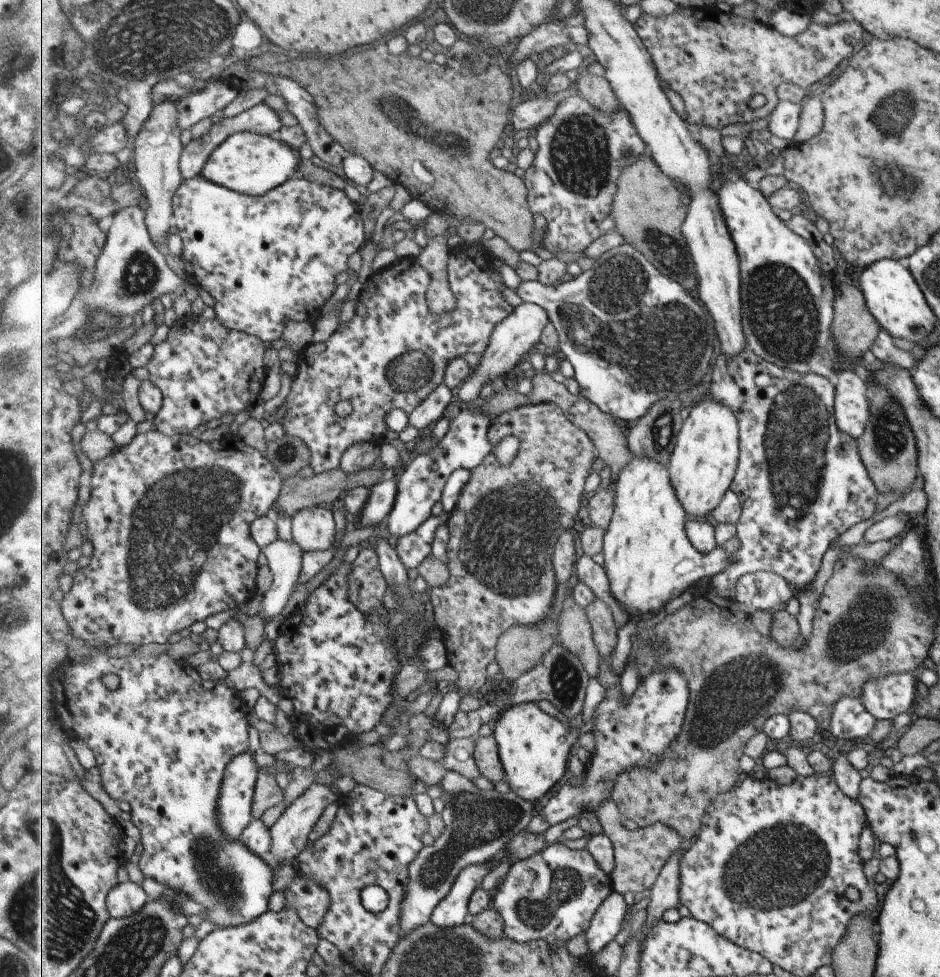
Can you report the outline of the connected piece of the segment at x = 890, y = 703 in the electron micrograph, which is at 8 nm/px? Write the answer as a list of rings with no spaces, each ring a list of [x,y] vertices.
[[[912,672],[867,678],[858,699],[875,720],[891,720],[911,708],[917,696],[916,679],[917,674]]]

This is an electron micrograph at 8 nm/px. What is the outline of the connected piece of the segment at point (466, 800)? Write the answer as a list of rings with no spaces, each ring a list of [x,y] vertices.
[[[453,771],[447,772],[441,782],[445,792],[442,797],[446,805],[442,812],[445,832],[432,845],[424,846],[409,868],[407,894],[401,904],[404,935],[432,920],[435,908],[449,894],[463,868],[485,864],[501,854],[511,838],[525,831],[533,820],[534,802],[521,798],[512,790],[507,793],[479,790],[470,778]]]

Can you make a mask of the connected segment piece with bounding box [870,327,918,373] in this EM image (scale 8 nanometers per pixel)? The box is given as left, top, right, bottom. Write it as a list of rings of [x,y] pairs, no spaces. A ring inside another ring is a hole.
[[[879,327],[879,332],[877,332],[873,346],[870,348],[873,356],[882,363],[895,364],[895,366],[901,366],[911,373],[915,372],[918,363],[917,352],[897,348],[891,337],[883,328]]]

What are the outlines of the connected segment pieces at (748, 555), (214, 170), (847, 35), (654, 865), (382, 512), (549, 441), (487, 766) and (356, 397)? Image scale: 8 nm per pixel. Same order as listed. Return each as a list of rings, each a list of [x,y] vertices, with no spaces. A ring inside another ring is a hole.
[[[749,347],[735,358],[720,353],[710,380],[708,393],[713,400],[729,406],[739,421],[740,458],[731,489],[742,501],[742,518],[736,523],[741,546],[731,556],[733,564],[715,574],[711,585],[720,597],[738,601],[737,582],[745,574],[775,572],[791,584],[797,596],[813,582],[830,543],[857,522],[873,515],[879,494],[858,456],[857,440],[843,434],[835,424],[831,380],[771,364],[757,357]]]
[[[247,131],[233,134],[218,146],[207,160],[201,175],[235,192],[249,196],[263,196],[298,176],[301,162],[297,149],[291,148],[276,136],[270,137]]]
[[[679,5],[677,12],[673,12],[673,14],[665,16],[665,18],[657,18],[655,16],[651,16],[651,14],[642,12],[641,16],[634,23],[634,26],[638,29],[639,36],[642,36],[643,42],[646,44],[646,47],[649,49],[649,52],[652,54],[652,58],[658,67],[658,78],[667,84],[671,90],[676,91],[679,96],[682,97],[682,100],[685,101],[687,122],[689,124],[707,125],[718,130],[721,128],[727,128],[727,125],[731,124],[751,124],[751,120],[767,118],[767,114],[772,114],[781,101],[778,95],[778,88],[781,84],[793,83],[797,84],[799,88],[806,90],[807,86],[811,86],[813,82],[817,82],[817,80],[825,78],[825,76],[827,76],[827,74],[829,74],[829,72],[831,72],[831,70],[833,70],[833,68],[835,68],[843,58],[847,58],[847,56],[853,52],[853,48],[851,48],[849,40],[851,40],[851,36],[859,36],[859,34],[861,34],[861,30],[855,26],[855,20],[852,19],[851,21],[839,20],[833,24],[810,22],[807,25],[807,28],[805,28],[803,32],[799,32],[796,37],[785,36],[785,34],[777,32],[777,30],[769,24],[763,24],[755,19],[747,20],[733,14],[732,12],[727,14],[719,11],[717,7],[711,6],[702,9],[699,7],[695,8]],[[757,94],[762,94],[766,97],[766,105],[761,108],[755,108],[755,96],[757,96]]]
[[[613,799],[605,800],[605,804],[596,813],[603,825],[603,833],[610,837],[614,844],[616,867],[613,868],[611,880],[613,880],[613,890],[619,894],[631,892],[637,895],[644,889],[650,890],[669,858],[673,856],[673,852],[683,851],[687,846],[675,828],[661,822],[648,827],[638,827],[631,832],[620,822],[622,816]]]
[[[380,480],[371,487],[371,496],[365,508],[361,510],[361,516],[357,517],[357,527],[377,526],[383,520],[387,520],[395,506],[395,500],[399,494],[398,482],[395,480]]]
[[[555,403],[531,404],[505,412],[499,418],[492,420],[488,435],[491,444],[494,446],[499,444],[501,440],[505,440],[507,436],[517,436],[521,440],[519,456],[509,466],[503,466],[493,452],[487,456],[483,464],[479,464],[474,469],[470,468],[470,479],[462,487],[460,496],[451,510],[451,516],[449,516],[448,520],[450,544],[448,545],[448,558],[446,561],[450,568],[451,578],[445,586],[431,587],[429,593],[429,601],[434,612],[434,624],[437,624],[437,628],[443,632],[444,643],[449,653],[450,666],[458,672],[458,686],[463,693],[478,693],[483,688],[483,684],[487,682],[487,677],[489,677],[487,675],[487,666],[491,664],[492,660],[495,660],[494,651],[500,633],[506,631],[511,626],[515,626],[515,624],[537,626],[543,620],[547,620],[547,616],[551,612],[551,606],[553,606],[553,600],[555,600],[555,592],[557,592],[557,579],[555,578],[555,568],[553,568],[553,552],[555,552],[556,544],[560,538],[559,534],[569,530],[575,524],[575,518],[577,518],[577,512],[579,512],[579,504],[581,504],[581,498],[585,494],[585,482],[587,482],[587,478],[591,474],[593,460],[598,457],[594,440],[591,440],[587,432],[579,428],[566,415],[564,410]]]
[[[494,734],[476,736],[474,755],[479,770],[488,780],[499,782],[505,778],[506,772]]]
[[[471,246],[457,247],[451,251],[451,258],[449,258],[449,279],[450,287],[457,298],[457,310],[455,312],[449,312],[449,314],[433,314],[429,308],[428,303],[428,288],[432,283],[432,276],[428,270],[425,270],[418,261],[414,258],[398,259],[387,270],[383,272],[373,273],[363,285],[363,292],[360,298],[359,306],[357,306],[357,314],[353,316],[353,320],[347,324],[339,324],[336,331],[325,341],[321,343],[310,343],[297,357],[298,368],[297,374],[293,378],[292,388],[288,396],[285,398],[285,406],[287,406],[287,416],[283,418],[283,428],[285,428],[285,435],[295,436],[295,438],[302,438],[303,442],[309,446],[312,454],[312,468],[314,474],[323,474],[325,472],[331,472],[338,470],[342,466],[342,456],[346,451],[349,451],[355,444],[361,444],[361,442],[378,442],[379,438],[383,438],[383,434],[387,434],[387,422],[385,422],[385,416],[395,408],[399,408],[407,415],[415,412],[421,403],[433,392],[436,388],[439,388],[445,380],[446,368],[449,366],[451,360],[455,358],[461,358],[465,354],[471,352],[475,354],[483,355],[490,346],[491,336],[497,330],[499,323],[502,323],[510,314],[513,314],[515,310],[514,306],[511,306],[505,298],[503,298],[503,290],[507,290],[507,287],[503,284],[503,280],[499,272],[493,268],[491,257],[487,252],[480,253],[480,256],[476,256],[471,251]],[[341,400],[349,400],[353,404],[353,411],[345,417],[339,416],[335,412],[337,404]]]

